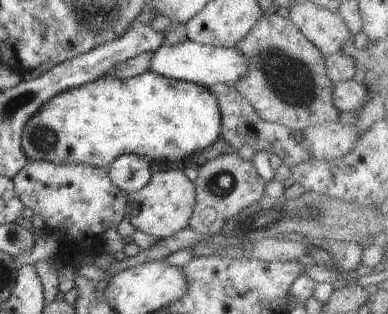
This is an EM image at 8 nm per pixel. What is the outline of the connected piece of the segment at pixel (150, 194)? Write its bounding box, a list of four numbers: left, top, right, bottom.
[124,169,194,239]

